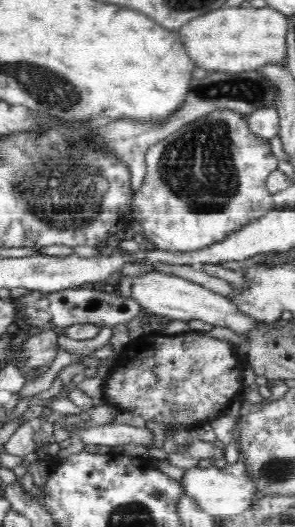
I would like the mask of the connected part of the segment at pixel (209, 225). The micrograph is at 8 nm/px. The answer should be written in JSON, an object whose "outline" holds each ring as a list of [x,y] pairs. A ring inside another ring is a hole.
{"outline":[[[233,107],[216,108],[204,114],[204,116],[192,120],[185,127],[179,128],[179,130],[166,136],[163,140],[157,141],[157,144],[150,146],[146,160],[147,172],[143,177],[142,183],[135,189],[132,209],[134,220],[141,224],[144,236],[149,238],[155,247],[177,250],[204,247],[205,245],[225,238],[228,234],[249,224],[249,222],[261,216],[265,211],[274,207],[273,193],[269,192],[266,185],[268,176],[271,172],[277,170],[278,163],[275,154],[273,154],[273,150],[271,150],[271,139],[255,133],[251,128],[248,117],[243,116],[243,113],[239,109],[233,109]]]}

